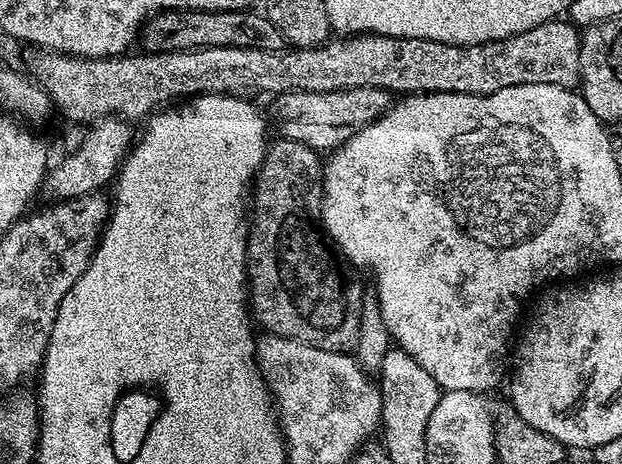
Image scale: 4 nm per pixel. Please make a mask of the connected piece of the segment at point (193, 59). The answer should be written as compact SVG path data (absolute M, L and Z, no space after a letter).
M553 19L530 31L522 31L513 37L491 41L485 45L447 45L430 39L383 37L377 33L366 33L344 35L336 39L340 41L329 39L316 48L284 47L279 52L250 47L210 46L167 53L136 51L138 53L118 57L73 57L55 51L32 51L28 57L27 72L34 78L35 84L48 94L55 112L57 109L68 123L95 123L113 115L121 115L126 119L144 119L165 103L202 93L226 93L233 97L247 98L252 95L248 93L279 95L297 89L311 93L329 93L373 85L375 89L387 89L392 95L473 93L485 97L494 91L502 91L502 87L522 83L550 83L563 89L573 88L580 80L580 35L581 30L571 20Z

